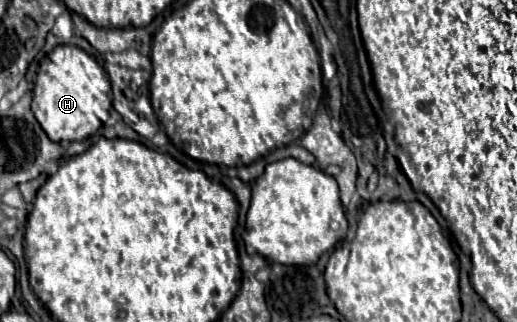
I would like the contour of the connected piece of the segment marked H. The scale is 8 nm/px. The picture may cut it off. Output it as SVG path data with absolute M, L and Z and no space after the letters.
M57 45L41 63L33 87L33 115L51 141L83 141L110 117L111 83L105 69L75 45Z

